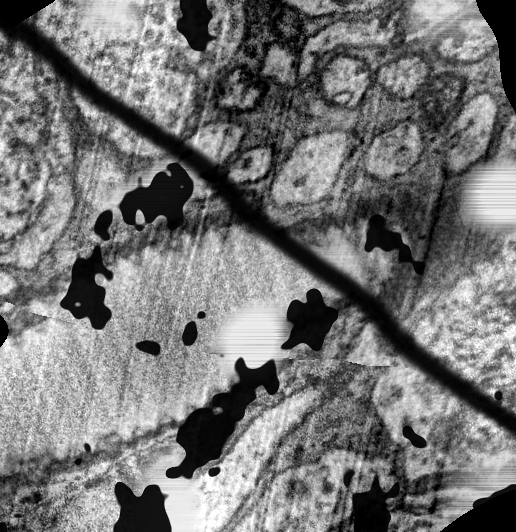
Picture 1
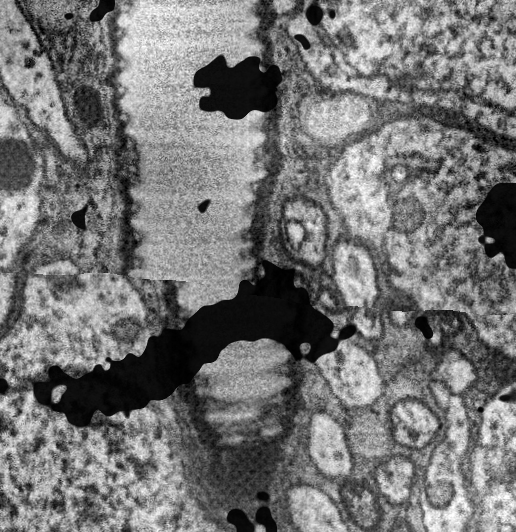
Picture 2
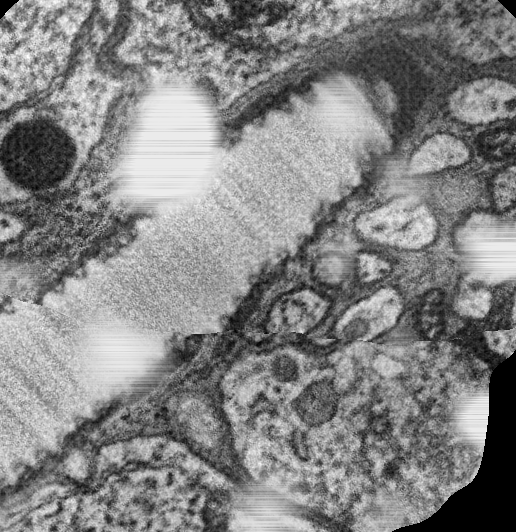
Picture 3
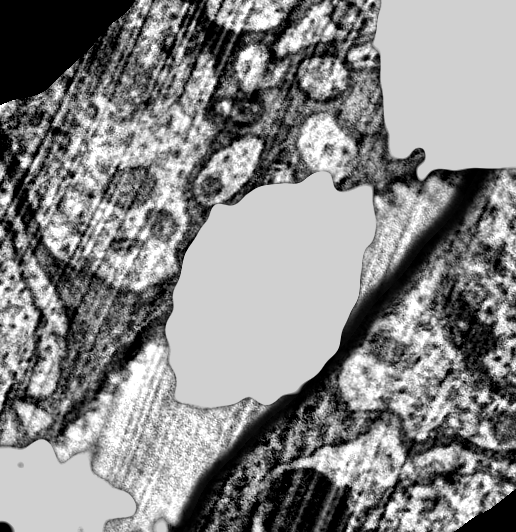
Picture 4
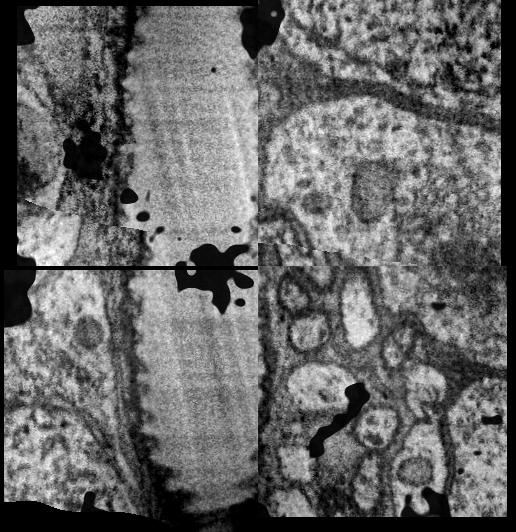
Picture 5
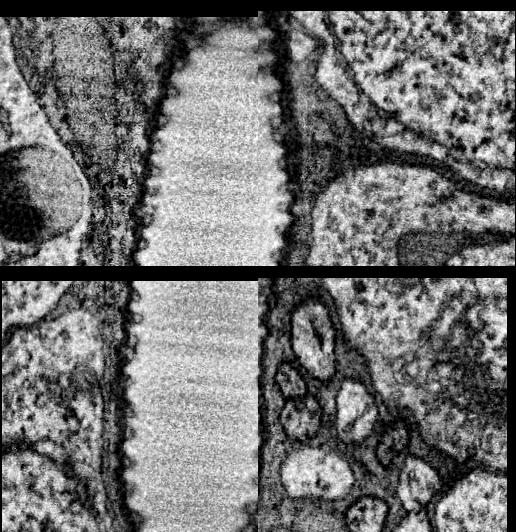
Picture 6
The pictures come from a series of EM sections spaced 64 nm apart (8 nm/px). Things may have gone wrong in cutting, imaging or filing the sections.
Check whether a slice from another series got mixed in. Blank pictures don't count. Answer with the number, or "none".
none

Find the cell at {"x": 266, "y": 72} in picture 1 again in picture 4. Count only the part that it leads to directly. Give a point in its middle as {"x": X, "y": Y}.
{"x": 250, "y": 64}

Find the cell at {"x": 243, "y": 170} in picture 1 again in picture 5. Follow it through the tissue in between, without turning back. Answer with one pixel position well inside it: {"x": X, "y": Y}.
{"x": 310, "y": 331}

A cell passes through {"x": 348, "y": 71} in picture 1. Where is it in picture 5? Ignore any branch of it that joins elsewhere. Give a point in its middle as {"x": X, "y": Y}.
{"x": 375, "y": 428}

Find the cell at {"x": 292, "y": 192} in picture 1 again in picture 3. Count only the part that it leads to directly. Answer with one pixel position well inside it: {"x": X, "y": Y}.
{"x": 408, "y": 222}

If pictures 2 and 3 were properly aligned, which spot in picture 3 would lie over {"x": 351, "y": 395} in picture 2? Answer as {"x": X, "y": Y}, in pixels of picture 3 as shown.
{"x": 407, "y": 212}

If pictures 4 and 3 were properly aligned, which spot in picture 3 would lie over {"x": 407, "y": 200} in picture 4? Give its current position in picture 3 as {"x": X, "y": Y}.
{"x": 381, "y": 142}

